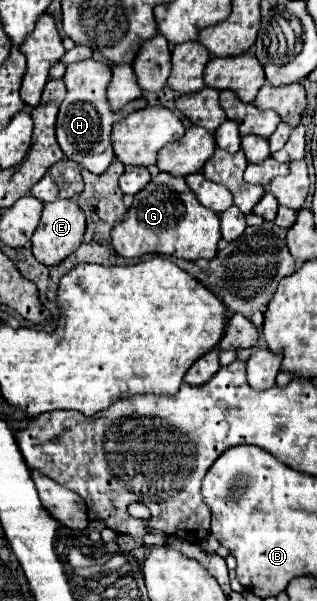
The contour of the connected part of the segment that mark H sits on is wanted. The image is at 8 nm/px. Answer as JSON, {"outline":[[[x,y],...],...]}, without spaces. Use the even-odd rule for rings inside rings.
{"outline":[[[81,60],[81,62],[67,64],[63,82],[67,86],[67,96],[59,108],[57,142],[69,160],[81,164],[83,168],[87,168],[93,174],[105,172],[115,158],[113,148],[111,148],[111,138],[109,138],[111,126],[117,120],[125,118],[127,114],[139,110],[141,106],[147,106],[145,98],[143,98],[143,102],[141,100],[131,102],[121,112],[111,112],[111,108],[107,104],[107,96],[105,96],[107,84],[111,82],[111,68],[105,62],[97,62],[97,60]]]}

